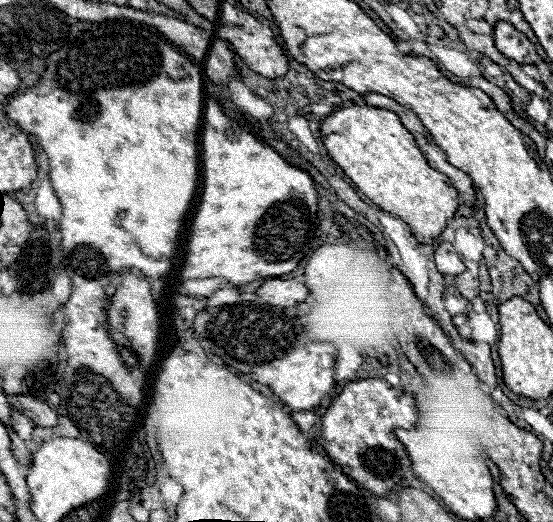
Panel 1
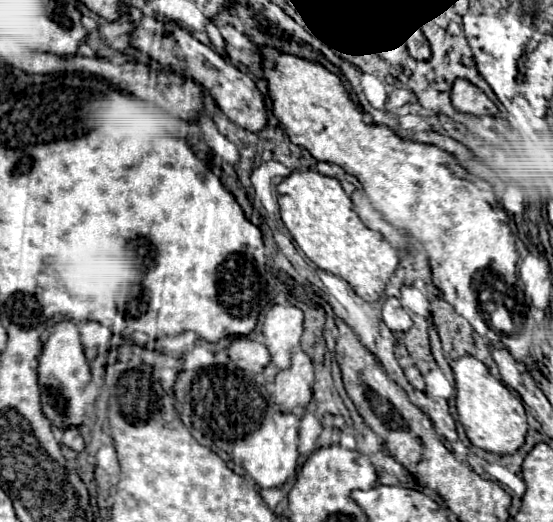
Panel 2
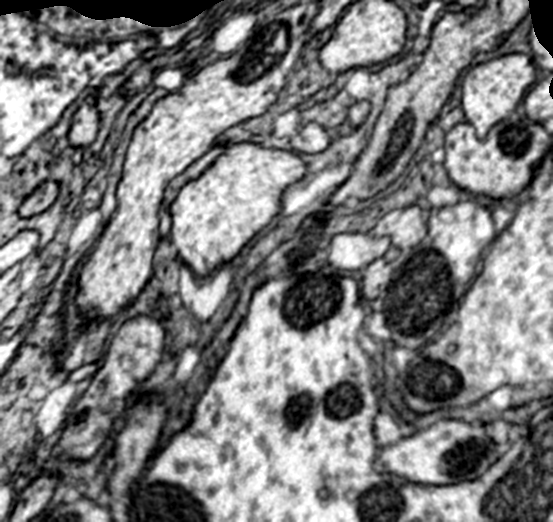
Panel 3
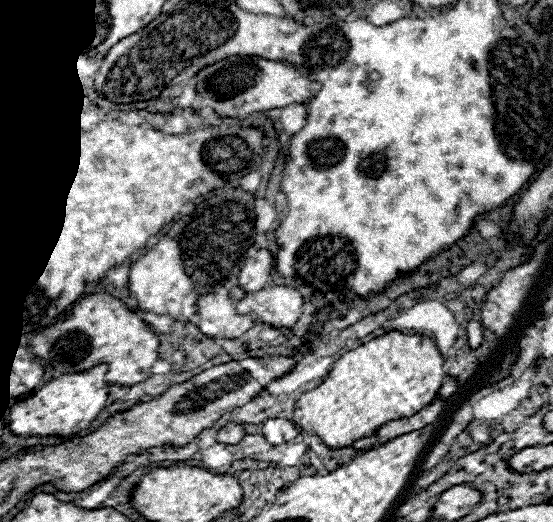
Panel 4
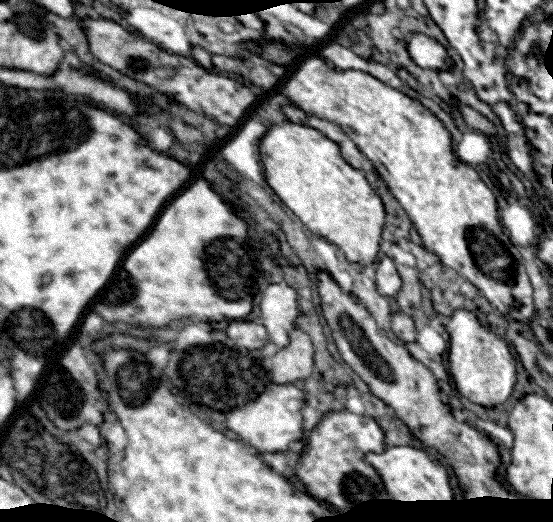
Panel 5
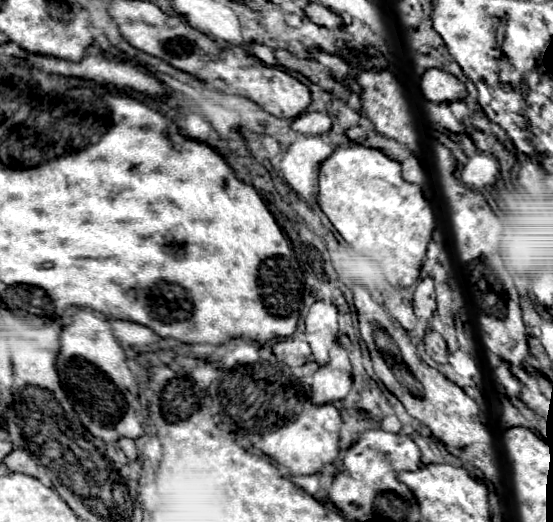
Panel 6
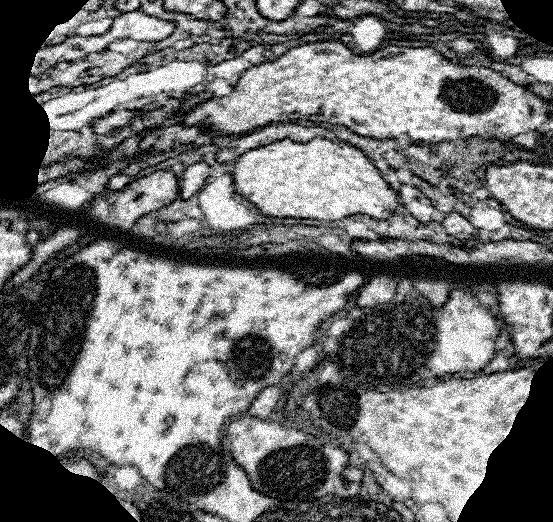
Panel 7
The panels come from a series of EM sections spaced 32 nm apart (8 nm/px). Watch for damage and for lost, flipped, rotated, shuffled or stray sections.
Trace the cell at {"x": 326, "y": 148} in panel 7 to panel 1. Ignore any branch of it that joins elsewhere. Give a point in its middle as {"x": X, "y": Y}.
{"x": 368, "y": 143}

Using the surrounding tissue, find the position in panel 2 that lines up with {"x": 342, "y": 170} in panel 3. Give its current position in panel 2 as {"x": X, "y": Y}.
{"x": 363, "y": 332}

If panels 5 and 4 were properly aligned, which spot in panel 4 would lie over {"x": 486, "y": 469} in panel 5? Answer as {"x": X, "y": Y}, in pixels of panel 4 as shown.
{"x": 58, "y": 472}

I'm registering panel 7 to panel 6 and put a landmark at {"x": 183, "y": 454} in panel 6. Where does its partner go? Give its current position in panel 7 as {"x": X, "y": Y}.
{"x": 384, "y": 431}

